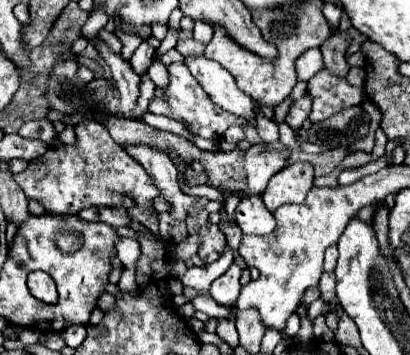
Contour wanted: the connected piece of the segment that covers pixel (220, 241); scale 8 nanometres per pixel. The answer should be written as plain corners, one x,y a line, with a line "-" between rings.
207,223
205,227
199,229
201,235
201,245
197,255
205,261
205,263
213,263
215,259
219,259
219,255
223,253
225,247
225,233
221,231
219,225

